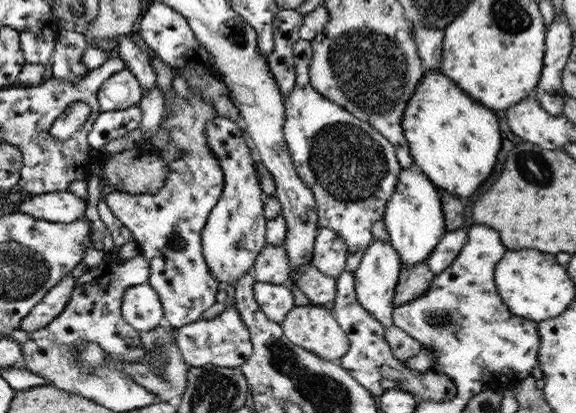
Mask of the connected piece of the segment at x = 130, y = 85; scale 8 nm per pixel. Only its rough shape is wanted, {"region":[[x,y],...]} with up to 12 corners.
{"region":[[129,68],[111,75],[98,100],[102,112],[139,105],[144,90]]}

